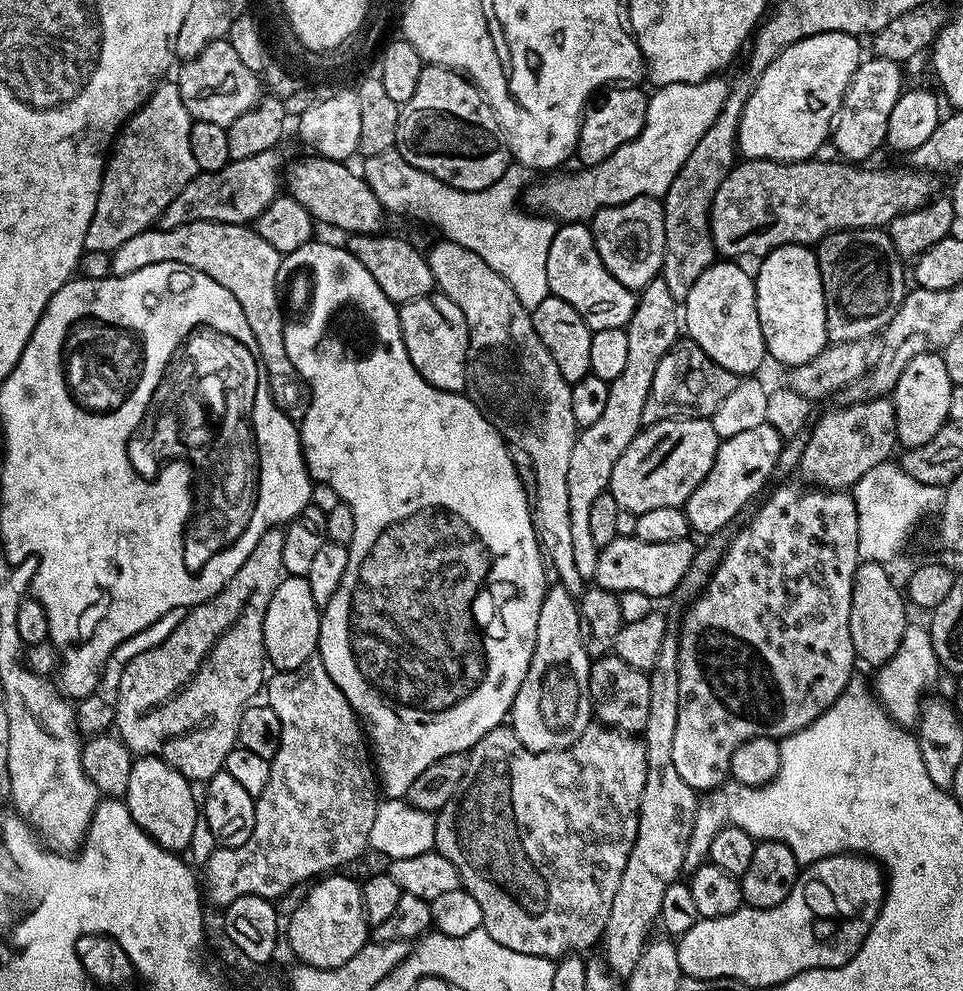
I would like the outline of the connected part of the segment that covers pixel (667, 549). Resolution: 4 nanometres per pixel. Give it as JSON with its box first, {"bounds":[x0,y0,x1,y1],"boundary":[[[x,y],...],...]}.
{"bounds":[594,536,697,598],"boundary":[[[617,536],[616,539],[608,543],[608,545],[600,550],[598,558],[598,570],[594,581],[595,587],[605,588],[614,593],[622,593],[626,590],[642,590],[642,594],[659,598],[659,596],[668,596],[677,591],[682,582],[682,578],[686,574],[686,570],[690,570],[690,562],[694,562],[694,554],[697,545],[691,539],[679,540],[678,542],[642,542],[637,540],[635,536]]]}

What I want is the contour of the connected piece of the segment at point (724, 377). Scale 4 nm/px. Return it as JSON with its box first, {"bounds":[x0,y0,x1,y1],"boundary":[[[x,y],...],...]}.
{"bounds":[642,338,741,425],"boundary":[[[681,338],[658,362],[658,370],[654,370],[654,382],[650,382],[650,394],[646,406],[642,406],[642,425],[667,420],[707,420],[740,381],[741,377],[726,370],[726,366],[718,366],[693,340]]]}

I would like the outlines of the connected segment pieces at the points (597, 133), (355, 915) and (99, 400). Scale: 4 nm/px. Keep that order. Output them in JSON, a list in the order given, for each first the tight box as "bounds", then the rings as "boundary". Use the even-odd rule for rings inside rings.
[{"bounds":[574,86,648,166],"boundary":[[[608,86],[595,93],[588,101],[580,118],[580,133],[574,153],[575,159],[584,166],[591,166],[610,158],[618,146],[630,142],[642,130],[646,122],[648,96],[640,86]]]},{"bounds":[286,874,370,968],"boundary":[[[328,874],[309,887],[306,898],[286,920],[286,940],[301,964],[333,968],[342,966],[370,940],[370,925],[364,914],[361,885],[347,874]]]},{"bounds":[60,312,148,420],"boundary":[[[84,312],[84,316],[76,316],[64,328],[64,336],[60,339],[60,384],[64,384],[64,396],[68,396],[68,404],[76,408],[76,412],[84,412],[84,416],[96,416],[96,420],[108,420],[108,416],[116,416],[132,396],[136,396],[136,388],[144,384],[144,372],[148,372],[148,340],[144,340],[144,331],[132,328],[132,324],[120,324],[120,320],[104,320],[104,316],[92,316],[92,312]]]}]

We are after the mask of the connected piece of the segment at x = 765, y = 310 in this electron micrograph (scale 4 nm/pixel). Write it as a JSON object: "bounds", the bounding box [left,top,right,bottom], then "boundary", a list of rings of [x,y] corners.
{"bounds":[755,244,830,366],"boundary":[[[787,244],[781,248],[775,248],[767,256],[759,261],[760,273],[755,273],[756,282],[756,309],[758,310],[758,322],[762,326],[762,338],[764,350],[769,357],[772,356],[783,366],[810,362],[830,341],[826,330],[826,306],[824,305],[824,287],[822,286],[822,274],[818,270],[815,251],[803,244]]]}

